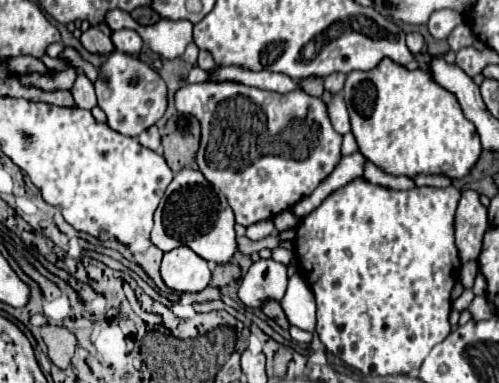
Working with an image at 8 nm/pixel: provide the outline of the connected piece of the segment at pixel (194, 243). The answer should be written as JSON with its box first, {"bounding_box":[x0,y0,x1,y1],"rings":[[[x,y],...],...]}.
{"bounding_box":[151,169,237,263],"rings":[[[181,169],[169,183],[157,211],[151,241],[161,251],[171,251],[179,245],[191,247],[199,257],[213,263],[227,263],[237,251],[235,243],[235,217],[225,199],[197,169]]]}

